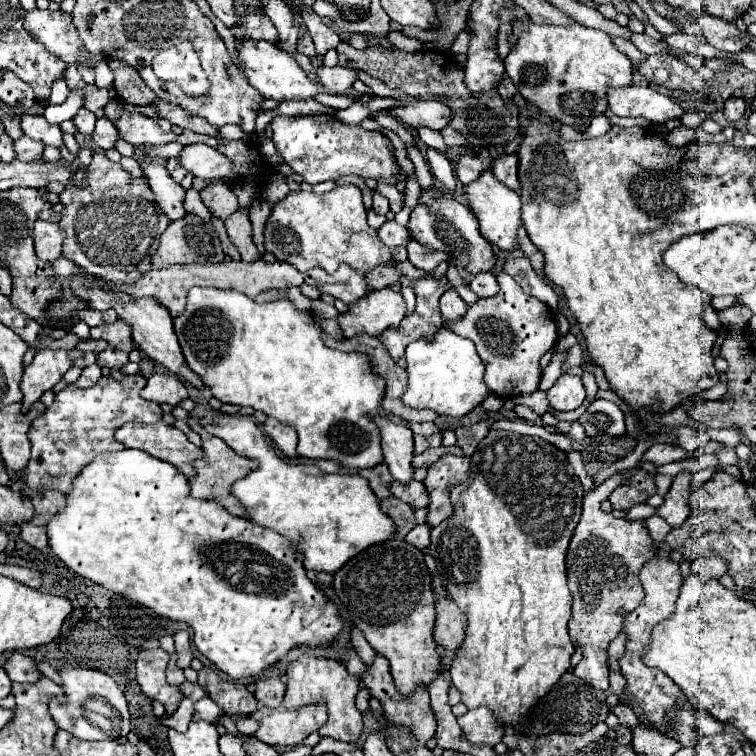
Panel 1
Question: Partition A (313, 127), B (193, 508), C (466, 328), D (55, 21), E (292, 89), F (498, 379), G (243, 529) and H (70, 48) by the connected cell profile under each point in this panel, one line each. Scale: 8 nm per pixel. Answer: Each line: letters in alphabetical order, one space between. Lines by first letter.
A
B G
C F
D H
E

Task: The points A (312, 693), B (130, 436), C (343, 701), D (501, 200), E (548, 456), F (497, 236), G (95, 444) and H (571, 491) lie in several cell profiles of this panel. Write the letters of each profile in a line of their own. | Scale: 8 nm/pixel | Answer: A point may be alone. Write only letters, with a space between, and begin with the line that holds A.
A C
B
D F
E H
G

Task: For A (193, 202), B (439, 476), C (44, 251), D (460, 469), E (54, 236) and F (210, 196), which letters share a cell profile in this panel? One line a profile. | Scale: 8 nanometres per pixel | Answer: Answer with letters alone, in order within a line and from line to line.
A
B D
C E
F

